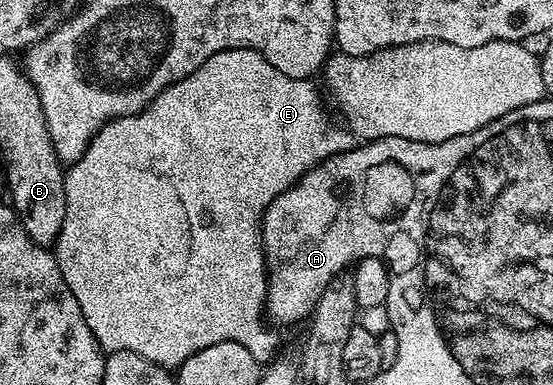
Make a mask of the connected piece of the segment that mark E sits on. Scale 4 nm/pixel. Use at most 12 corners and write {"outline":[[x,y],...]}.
{"outline":[[225,49],[65,170],[102,351],[260,364],[262,217],[356,134]]}

